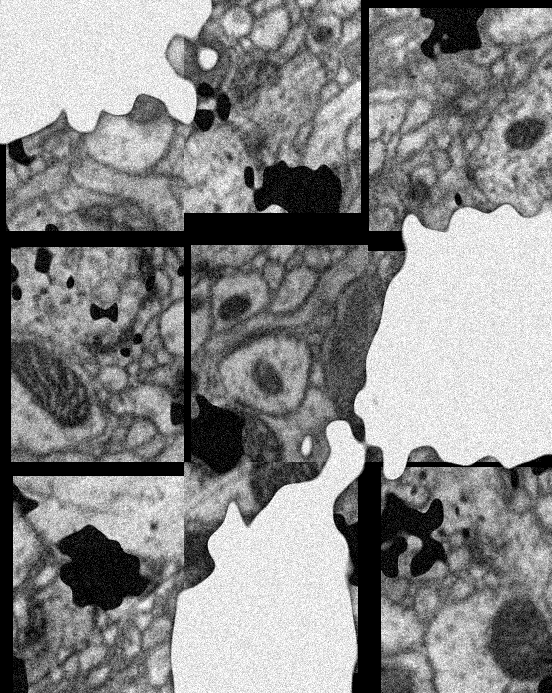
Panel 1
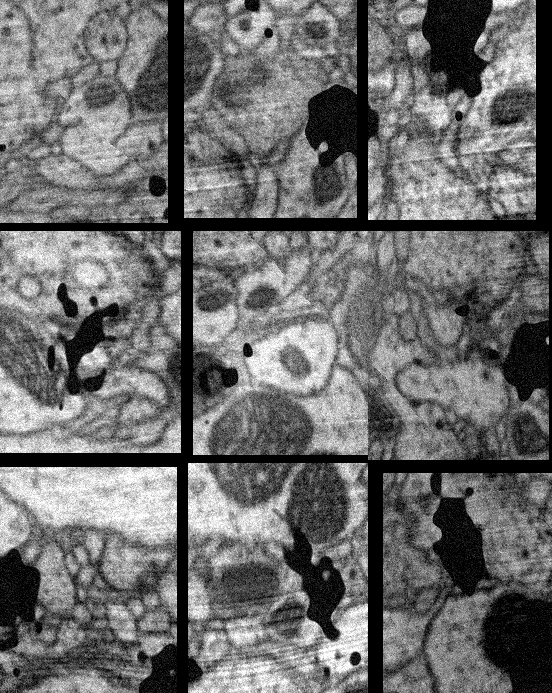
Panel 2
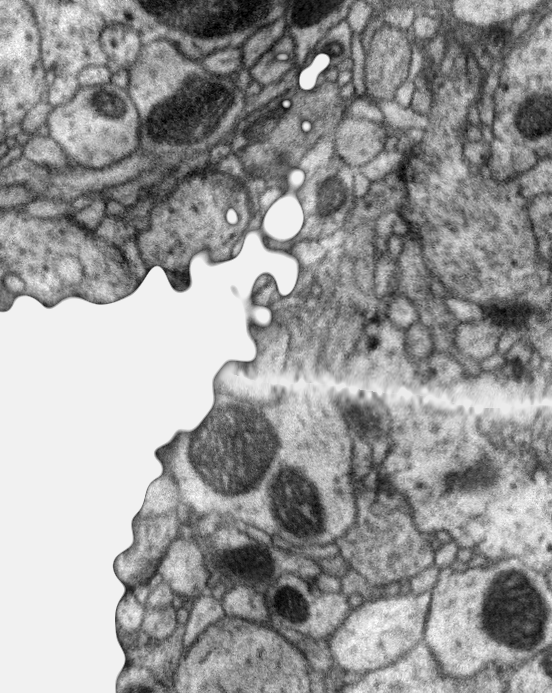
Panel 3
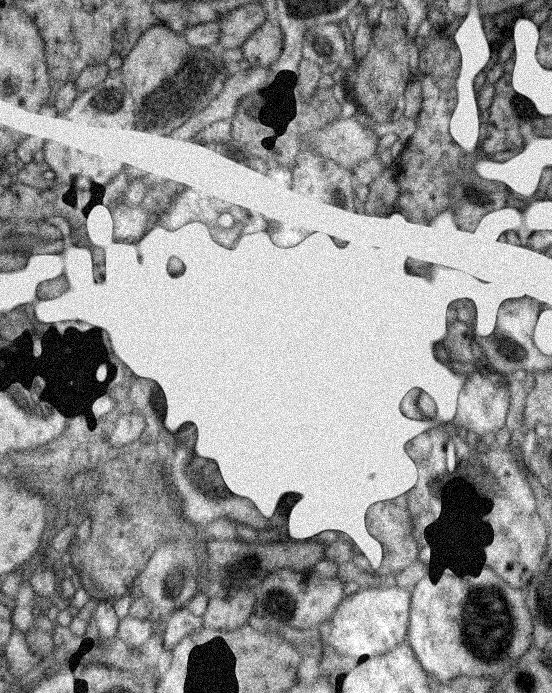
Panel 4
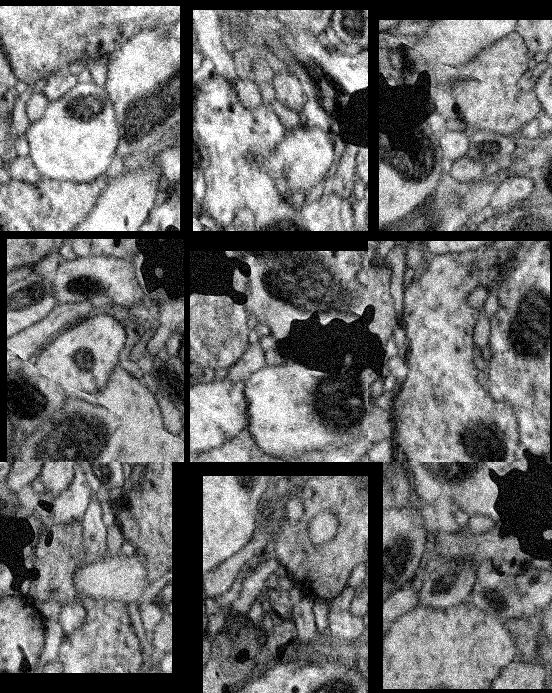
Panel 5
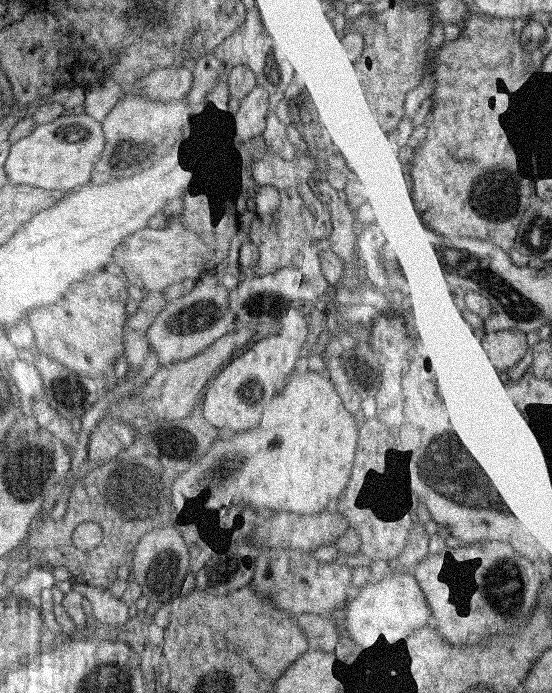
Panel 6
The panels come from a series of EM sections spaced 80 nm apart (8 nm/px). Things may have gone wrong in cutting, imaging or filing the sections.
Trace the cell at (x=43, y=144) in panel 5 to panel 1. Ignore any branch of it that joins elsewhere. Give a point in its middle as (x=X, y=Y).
(x=136, y=133)

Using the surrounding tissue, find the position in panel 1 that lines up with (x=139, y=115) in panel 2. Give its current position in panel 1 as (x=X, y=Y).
(x=174, y=135)

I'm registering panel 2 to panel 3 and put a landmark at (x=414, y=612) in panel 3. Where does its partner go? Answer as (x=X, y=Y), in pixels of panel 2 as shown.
(x=416, y=624)

